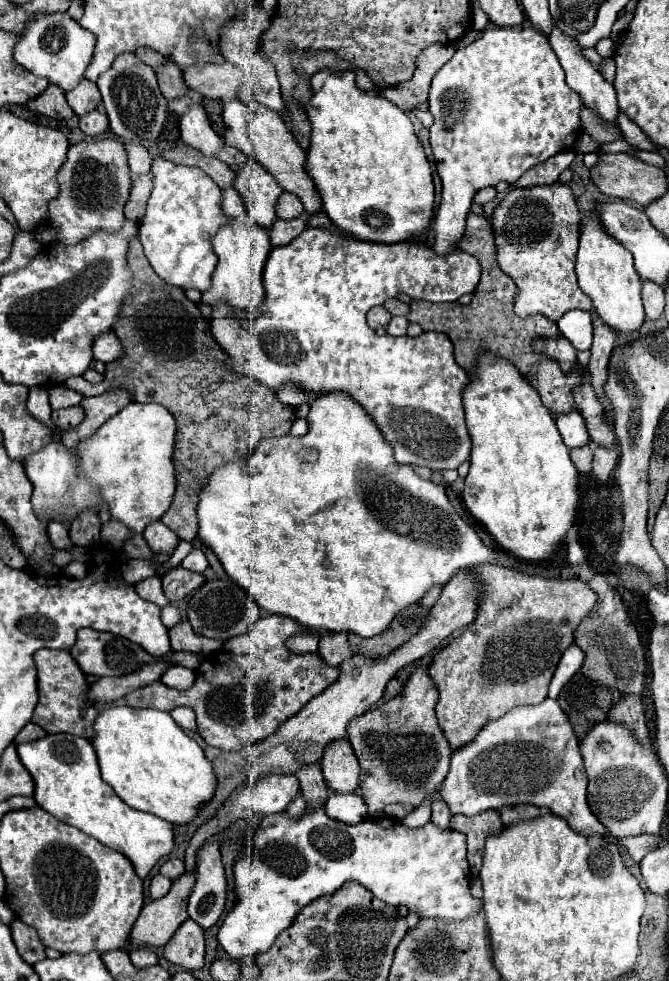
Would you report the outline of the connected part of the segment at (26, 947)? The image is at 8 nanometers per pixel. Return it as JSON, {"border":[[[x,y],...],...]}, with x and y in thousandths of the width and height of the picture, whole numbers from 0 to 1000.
{"border":[[[25,936],[16,940],[16,952],[19,952],[19,960],[25,964],[28,975],[40,981],[40,983],[55,983],[61,979],[67,979],[67,964],[58,958],[52,946],[28,940]]]}

